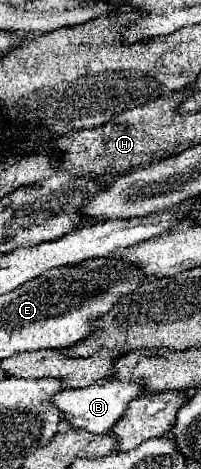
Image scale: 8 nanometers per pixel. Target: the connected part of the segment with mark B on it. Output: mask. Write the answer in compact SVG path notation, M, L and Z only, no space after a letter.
M107 378L105 382L77 388L77 390L61 390L59 394L53 396L53 404L65 412L67 422L73 428L83 428L91 434L107 434L113 430L115 422L121 420L121 414L125 414L129 402L133 398L139 398L145 394L145 386L141 382L119 382L117 378Z

